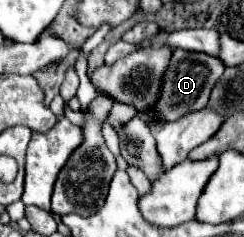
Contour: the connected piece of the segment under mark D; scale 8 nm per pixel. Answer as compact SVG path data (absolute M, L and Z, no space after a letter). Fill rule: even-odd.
M175 49L169 71L165 73L165 87L161 91L161 99L157 103L157 117L161 117L161 123L175 121L189 111L199 111L201 107L205 107L209 101L209 93L223 69L225 67L215 67L215 59L211 55Z

